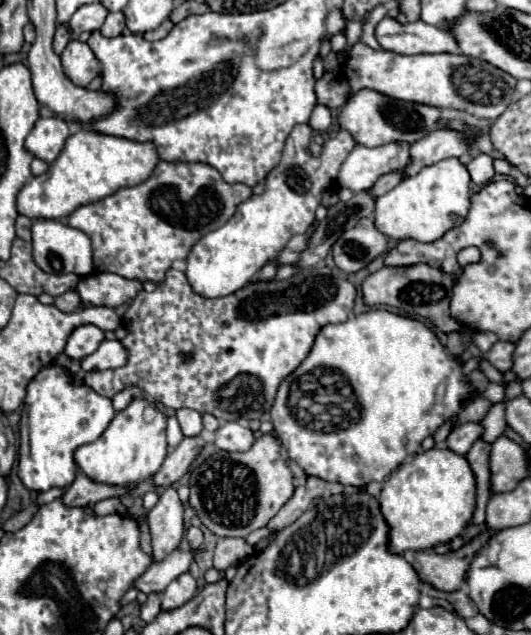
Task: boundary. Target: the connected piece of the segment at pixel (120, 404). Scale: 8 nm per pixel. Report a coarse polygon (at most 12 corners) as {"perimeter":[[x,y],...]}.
{"perimeter":[[125,386],[115,398],[115,410],[125,410],[133,400],[145,398],[143,388]]}

